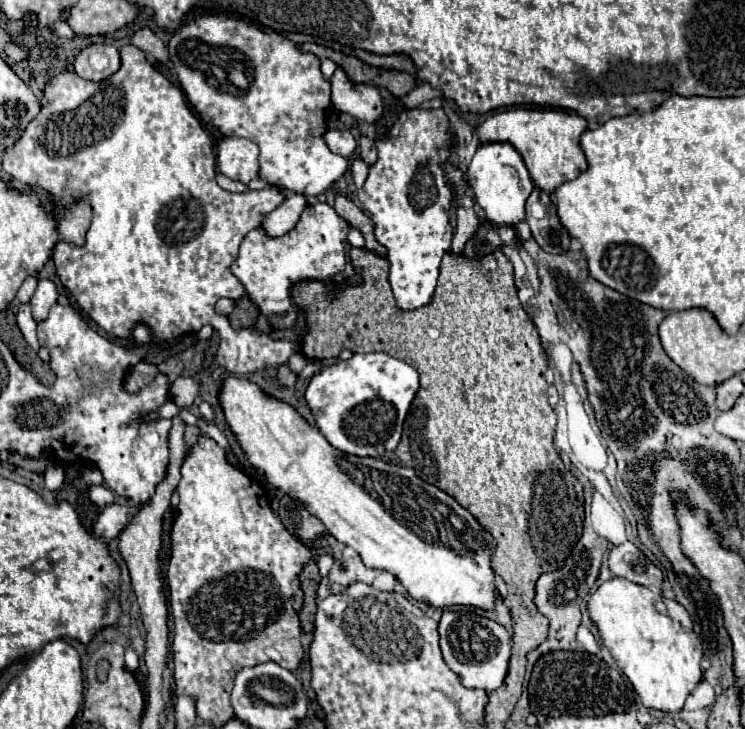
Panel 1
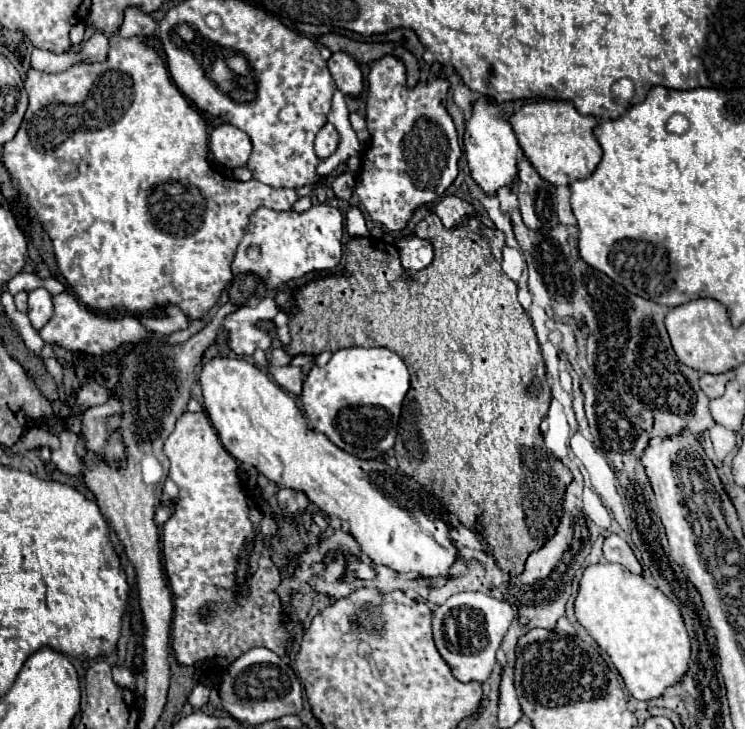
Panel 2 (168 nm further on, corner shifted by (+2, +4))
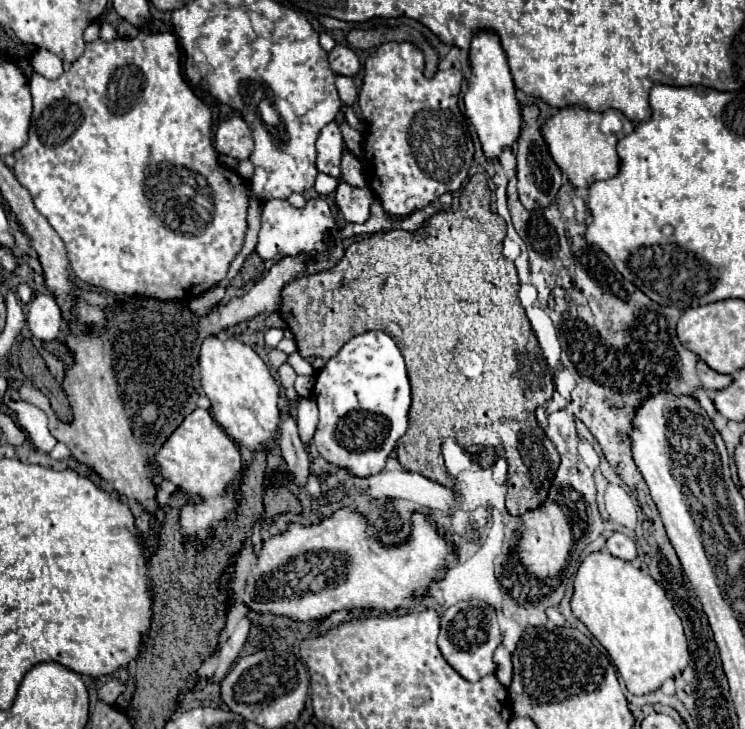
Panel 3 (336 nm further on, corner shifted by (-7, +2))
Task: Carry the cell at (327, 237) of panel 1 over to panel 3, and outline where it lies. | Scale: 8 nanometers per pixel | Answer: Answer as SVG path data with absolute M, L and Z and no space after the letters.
M310 198L304 208L296 208L288 200L268 200L262 206L262 228L258 234L256 252L260 254L262 260L272 262L276 262L286 254L300 254L300 252L318 256L326 252L324 236L328 236L328 232L332 232L334 226L336 224L330 206L322 198Z

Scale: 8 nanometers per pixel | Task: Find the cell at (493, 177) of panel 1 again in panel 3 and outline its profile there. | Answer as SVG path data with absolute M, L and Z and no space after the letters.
M478 30L470 42L470 64L472 74L468 78L468 92L464 94L466 116L474 124L478 138L482 142L482 150L488 158L498 158L502 146L512 146L516 136L520 136L520 106L514 96L514 82L506 62L506 54L502 50L500 38L494 30Z

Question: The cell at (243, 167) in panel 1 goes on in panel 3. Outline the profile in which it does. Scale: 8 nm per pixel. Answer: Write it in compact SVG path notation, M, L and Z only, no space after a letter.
M232 116L224 120L214 134L214 146L220 154L228 154L236 160L246 160L254 150L254 140L244 118Z

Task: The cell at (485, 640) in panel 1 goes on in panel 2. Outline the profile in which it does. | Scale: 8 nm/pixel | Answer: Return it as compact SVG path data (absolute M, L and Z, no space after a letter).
M463 592L451 596L433 612L433 638L439 654L451 666L459 682L485 682L495 668L495 652L499 650L515 614L505 600L479 592Z

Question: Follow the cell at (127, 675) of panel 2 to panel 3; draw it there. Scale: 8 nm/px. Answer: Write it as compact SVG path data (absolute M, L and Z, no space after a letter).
M108 680L100 690L98 690L98 698L110 706L114 706L116 698L126 690L126 684L122 684L120 680Z

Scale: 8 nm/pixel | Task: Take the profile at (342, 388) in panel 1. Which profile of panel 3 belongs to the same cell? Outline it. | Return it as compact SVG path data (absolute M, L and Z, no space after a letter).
M364 332L350 338L340 352L326 362L322 370L316 372L316 384L312 388L318 404L318 428L314 434L314 444L320 456L332 466L352 472L354 476L372 476L384 468L386 458L396 448L398 438L408 430L408 410L410 410L410 380L406 374L404 358L396 342L386 332Z

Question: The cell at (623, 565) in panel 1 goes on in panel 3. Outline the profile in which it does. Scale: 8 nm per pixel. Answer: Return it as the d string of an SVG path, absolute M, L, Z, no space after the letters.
M614 532L608 540L606 540L606 548L610 550L610 554L614 554L616 558L622 560L634 560L636 558L636 544L632 538L628 538L622 532Z

